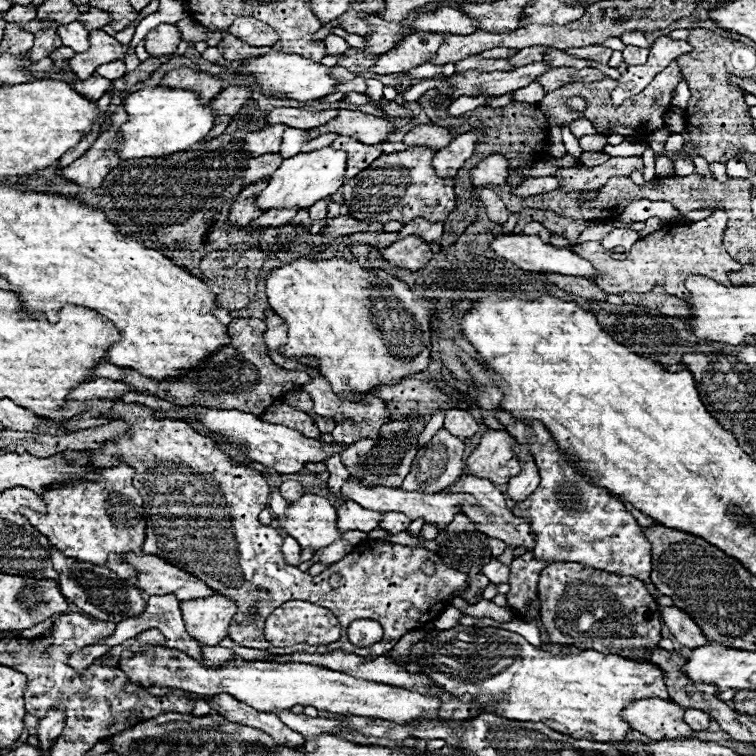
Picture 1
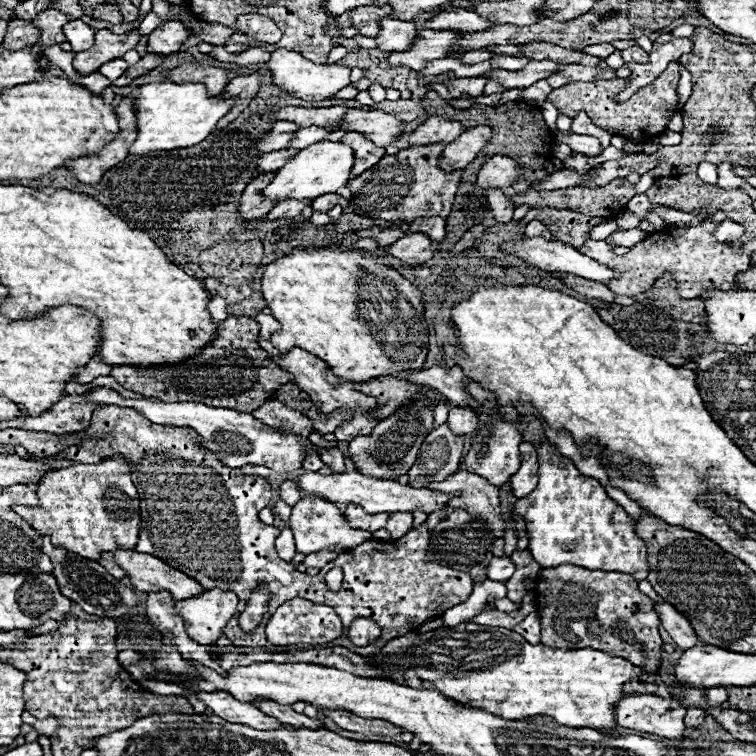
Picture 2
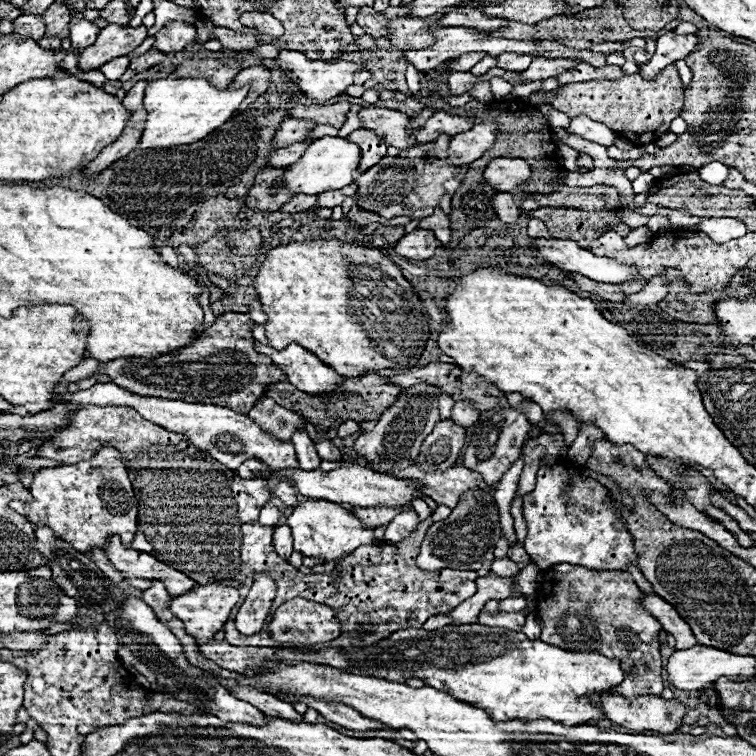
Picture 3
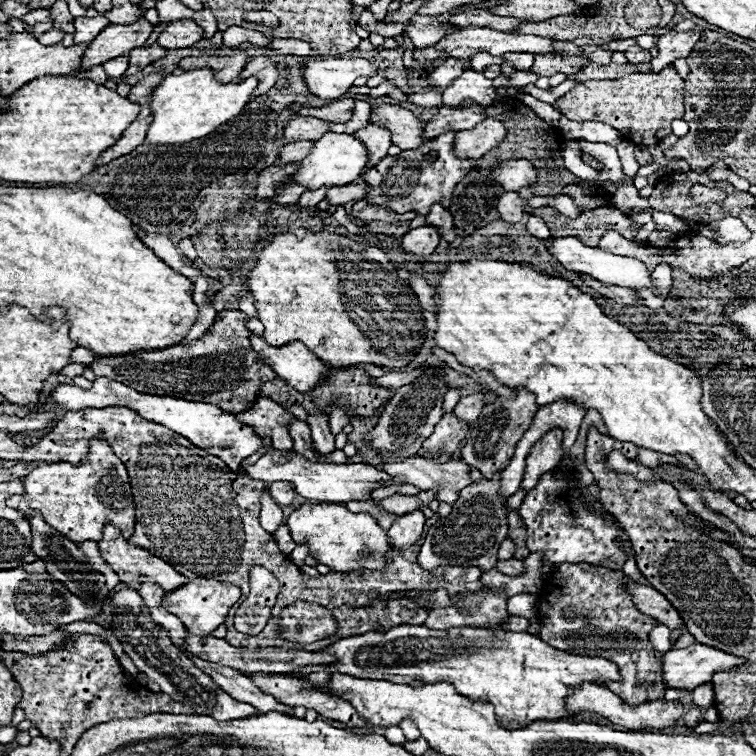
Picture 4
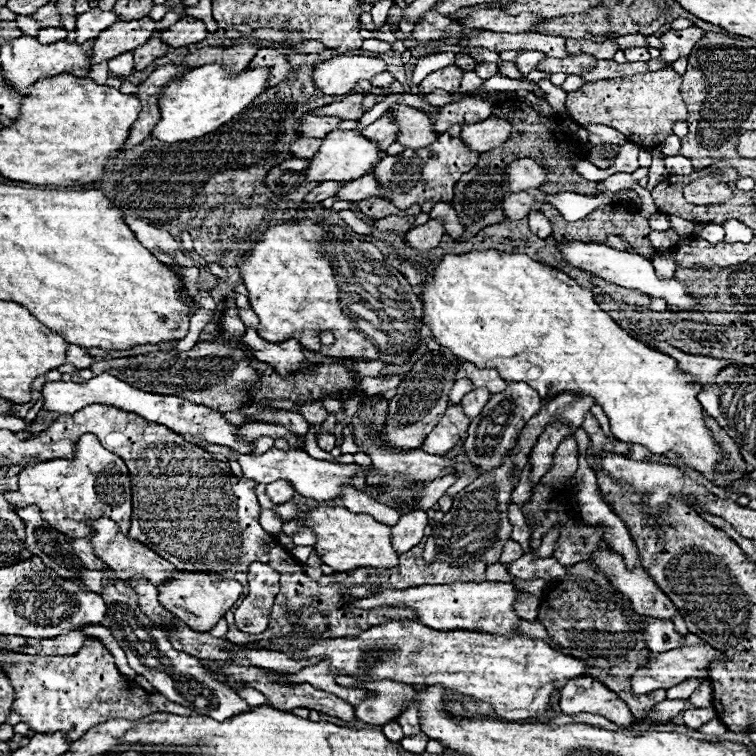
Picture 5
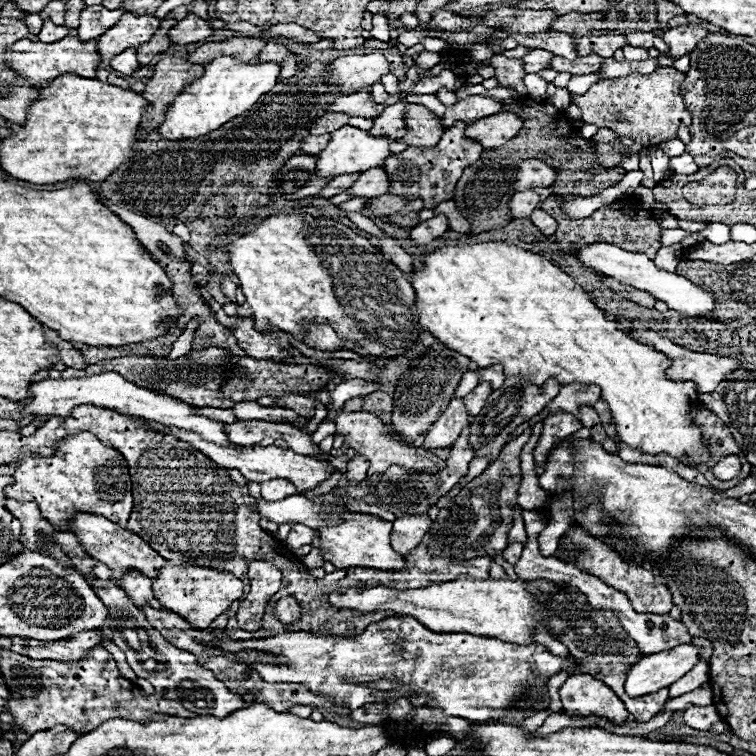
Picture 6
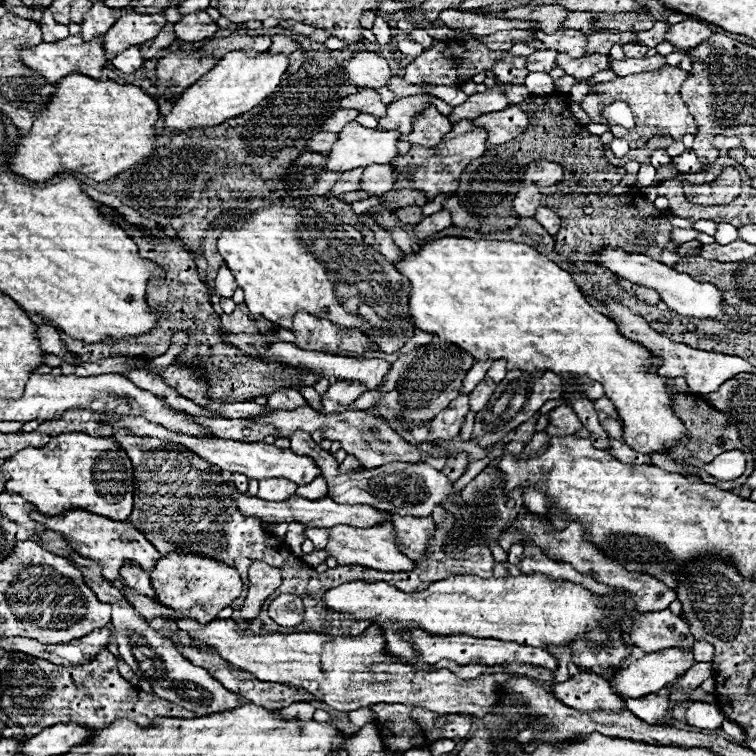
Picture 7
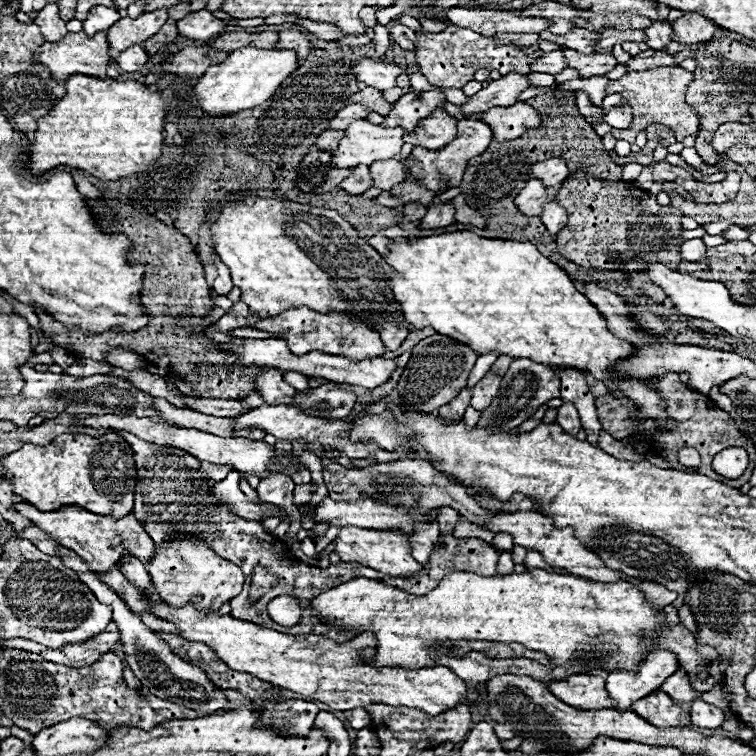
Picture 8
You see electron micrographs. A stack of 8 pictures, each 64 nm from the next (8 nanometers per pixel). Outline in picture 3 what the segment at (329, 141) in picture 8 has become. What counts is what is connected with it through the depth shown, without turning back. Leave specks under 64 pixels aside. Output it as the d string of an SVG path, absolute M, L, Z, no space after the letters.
M292 144L288 148L278 148L278 150L274 150L270 154L266 166L270 166L270 168L286 168L288 164L296 162L304 150L306 150L306 144Z

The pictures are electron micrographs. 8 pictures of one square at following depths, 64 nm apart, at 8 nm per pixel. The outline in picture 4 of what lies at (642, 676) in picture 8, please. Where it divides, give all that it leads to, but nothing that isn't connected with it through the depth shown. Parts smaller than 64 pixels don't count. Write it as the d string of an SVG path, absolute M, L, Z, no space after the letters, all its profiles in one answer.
M694 644L680 650L670 650L662 658L662 674L666 688L694 690L710 684L712 676L722 670L732 670L746 664L744 658L720 652L718 648Z

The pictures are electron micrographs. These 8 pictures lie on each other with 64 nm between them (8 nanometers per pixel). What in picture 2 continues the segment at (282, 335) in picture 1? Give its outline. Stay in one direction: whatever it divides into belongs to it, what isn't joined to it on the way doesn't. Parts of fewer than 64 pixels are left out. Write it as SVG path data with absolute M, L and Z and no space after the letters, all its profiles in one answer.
M260 313L255 320L260 323L260 334L268 341L271 340L272 334L280 329L280 324L269 314Z

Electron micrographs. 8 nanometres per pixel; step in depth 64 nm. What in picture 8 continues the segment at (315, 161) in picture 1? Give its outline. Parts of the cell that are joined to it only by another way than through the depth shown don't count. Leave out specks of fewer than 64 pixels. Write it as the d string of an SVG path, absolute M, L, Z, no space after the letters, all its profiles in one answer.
M354 120L344 132L338 148L332 150L334 168L356 168L358 164L370 166L376 160L390 160L400 154L402 128L384 128L366 120Z

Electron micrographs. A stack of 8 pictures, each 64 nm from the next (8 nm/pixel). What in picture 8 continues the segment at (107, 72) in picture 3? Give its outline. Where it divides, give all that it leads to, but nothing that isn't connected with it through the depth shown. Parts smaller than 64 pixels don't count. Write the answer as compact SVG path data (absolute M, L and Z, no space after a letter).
M134 44L132 48L128 48L120 56L116 56L114 62L122 68L122 72L138 72L140 66L144 66L148 62L148 54L144 52L144 48L140 48L140 44Z

